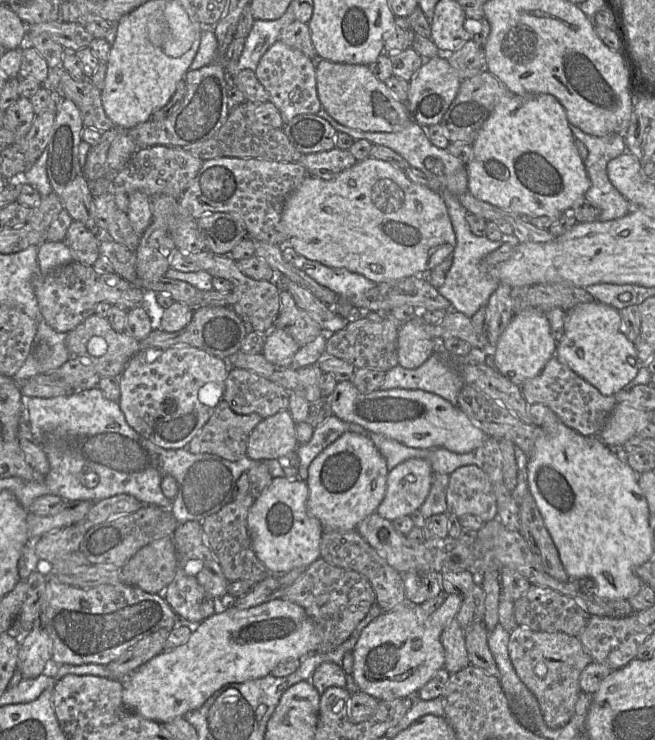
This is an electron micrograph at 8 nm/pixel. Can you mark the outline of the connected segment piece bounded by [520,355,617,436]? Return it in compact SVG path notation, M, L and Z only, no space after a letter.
M554 355L535 377L520 386L523 397L531 405L541 403L551 409L568 427L584 436L596 436L617 404L614 395L605 396L581 378Z

